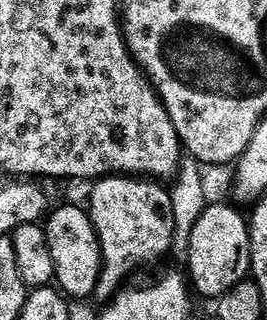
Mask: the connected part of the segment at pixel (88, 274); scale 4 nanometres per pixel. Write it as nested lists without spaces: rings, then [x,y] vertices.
[[[83,205],[60,206],[47,215],[44,231],[54,255],[54,282],[69,299],[92,298],[100,282],[100,273],[104,267],[104,257],[100,247],[100,237],[92,223],[92,215]]]

